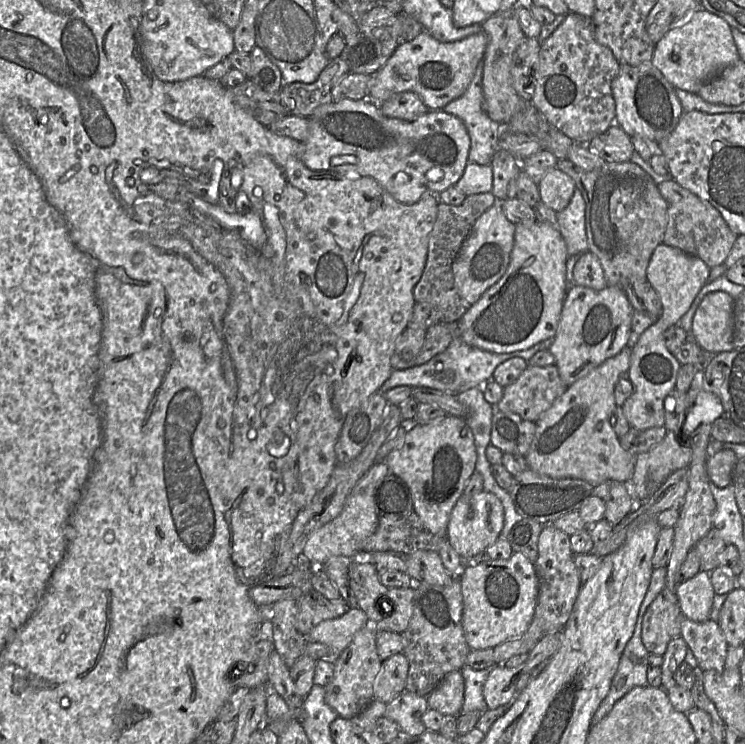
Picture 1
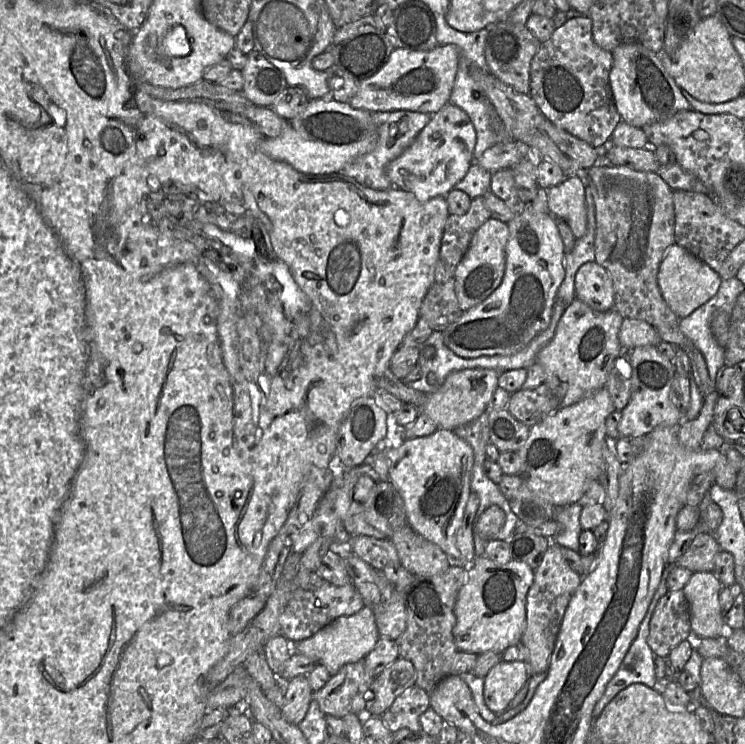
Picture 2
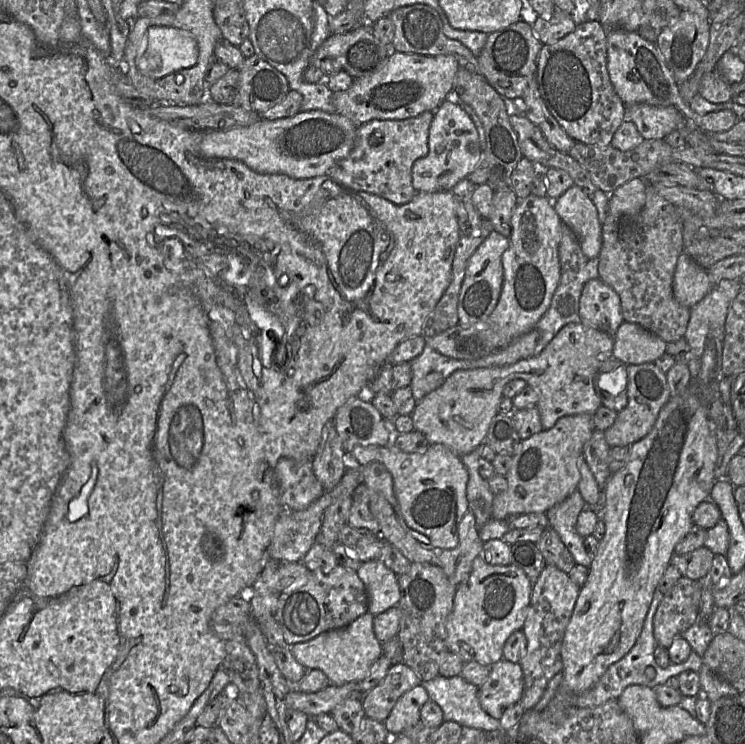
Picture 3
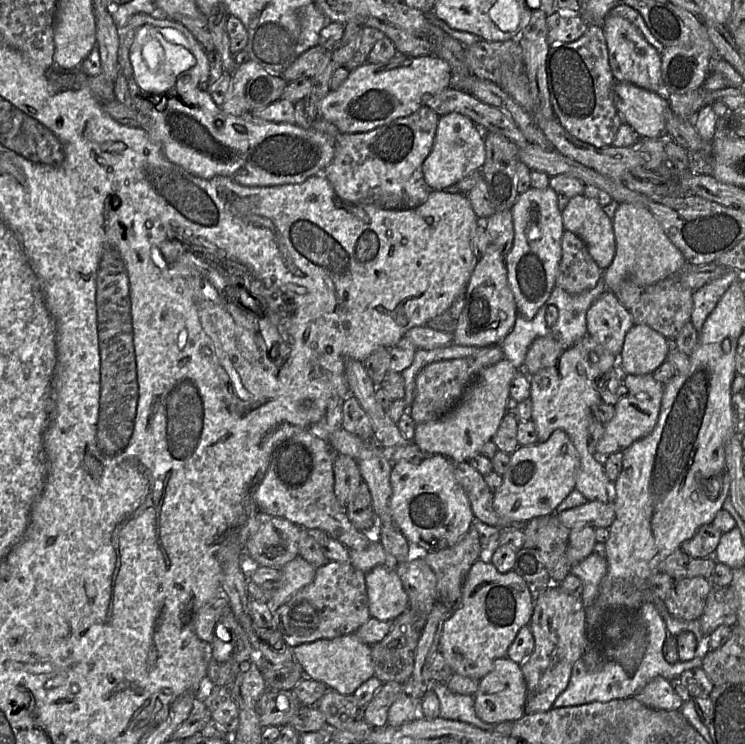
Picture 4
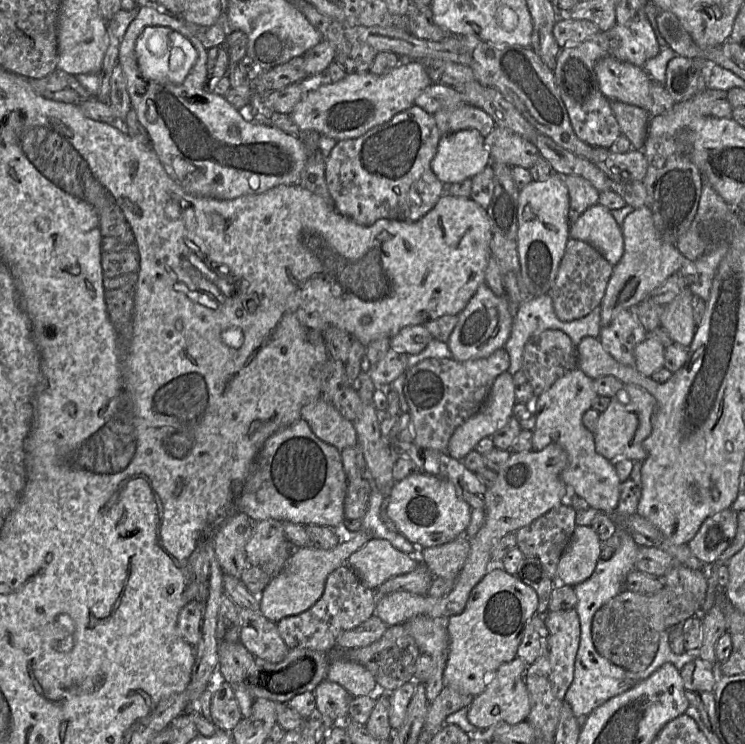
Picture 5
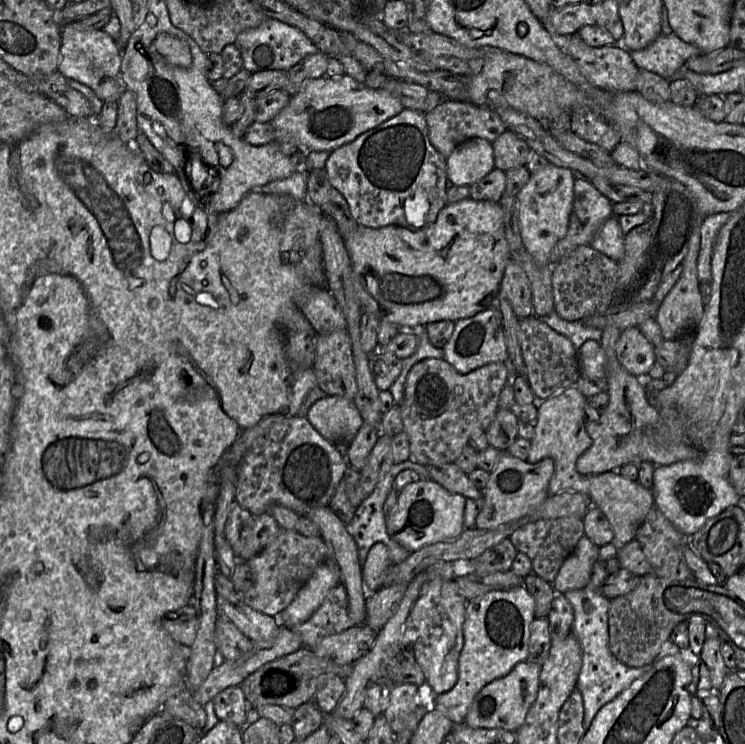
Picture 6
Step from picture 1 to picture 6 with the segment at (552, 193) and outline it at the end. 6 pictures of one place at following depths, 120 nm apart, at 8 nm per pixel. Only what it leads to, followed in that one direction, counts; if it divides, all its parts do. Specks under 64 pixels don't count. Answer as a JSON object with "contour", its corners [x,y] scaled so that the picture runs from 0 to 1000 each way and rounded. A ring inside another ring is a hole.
{"contour":[[[823,289],[808,301],[792,329],[819,348],[831,352],[839,337],[838,316],[828,292]]]}

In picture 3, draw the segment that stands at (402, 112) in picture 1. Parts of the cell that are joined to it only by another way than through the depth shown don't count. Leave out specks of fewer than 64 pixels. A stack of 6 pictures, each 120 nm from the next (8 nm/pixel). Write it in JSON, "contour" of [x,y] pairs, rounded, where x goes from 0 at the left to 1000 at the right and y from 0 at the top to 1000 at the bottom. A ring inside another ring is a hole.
{"contour":[[[583,149],[541,161],[498,161],[481,169],[477,194],[468,208],[454,216],[440,235],[460,251],[510,263],[541,276],[560,259],[553,249],[554,219],[576,204],[576,175]]]}

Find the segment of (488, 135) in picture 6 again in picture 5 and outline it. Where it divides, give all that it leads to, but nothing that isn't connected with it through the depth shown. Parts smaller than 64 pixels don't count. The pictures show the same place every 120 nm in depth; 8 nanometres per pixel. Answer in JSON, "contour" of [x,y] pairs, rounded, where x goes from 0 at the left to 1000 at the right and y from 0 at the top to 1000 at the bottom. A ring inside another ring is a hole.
{"contour":[[[624,140],[609,148],[591,148],[583,153],[593,183],[627,173],[639,173],[651,185],[666,171],[660,157],[650,148]]]}

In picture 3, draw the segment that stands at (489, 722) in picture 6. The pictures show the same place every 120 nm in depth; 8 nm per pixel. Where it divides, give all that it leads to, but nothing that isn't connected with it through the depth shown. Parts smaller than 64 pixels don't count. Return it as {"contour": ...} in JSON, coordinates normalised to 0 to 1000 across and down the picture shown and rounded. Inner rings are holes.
{"contour":[[[674,884],[658,897],[658,906],[643,923],[643,942],[646,950],[658,962],[671,966],[677,956],[695,945],[703,931],[703,907],[698,891],[690,891]]]}

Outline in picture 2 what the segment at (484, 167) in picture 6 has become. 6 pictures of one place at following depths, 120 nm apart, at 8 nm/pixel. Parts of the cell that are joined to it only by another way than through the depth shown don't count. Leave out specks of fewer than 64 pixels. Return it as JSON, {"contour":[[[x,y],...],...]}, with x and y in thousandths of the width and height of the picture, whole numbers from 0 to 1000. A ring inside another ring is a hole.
{"contour":[[[601,137],[581,153],[557,190],[534,212],[523,218],[518,234],[528,253],[553,259],[564,272],[596,263],[627,234],[636,215],[639,173],[628,153]]]}

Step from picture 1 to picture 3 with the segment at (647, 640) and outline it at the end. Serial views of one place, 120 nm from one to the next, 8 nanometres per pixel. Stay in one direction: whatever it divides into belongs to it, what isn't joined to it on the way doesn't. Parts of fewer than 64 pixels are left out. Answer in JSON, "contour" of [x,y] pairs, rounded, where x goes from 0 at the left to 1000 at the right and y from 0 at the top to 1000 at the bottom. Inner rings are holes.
{"contour":[[[914,776],[891,798],[877,833],[882,867],[897,872],[903,860],[937,835],[942,781]]]}

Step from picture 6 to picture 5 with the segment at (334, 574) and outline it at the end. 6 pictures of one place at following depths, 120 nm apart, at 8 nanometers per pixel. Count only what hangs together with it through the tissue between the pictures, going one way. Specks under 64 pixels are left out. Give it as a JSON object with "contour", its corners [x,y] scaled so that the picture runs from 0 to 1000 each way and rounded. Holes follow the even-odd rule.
{"contour":[[[487,712],[463,716],[459,727],[444,739],[428,738],[420,734],[396,737],[385,751],[379,767],[366,778],[348,800],[349,823],[368,836],[379,831],[400,827],[417,817],[432,801],[440,773],[454,762],[464,758],[471,745],[490,733],[499,719]]]}

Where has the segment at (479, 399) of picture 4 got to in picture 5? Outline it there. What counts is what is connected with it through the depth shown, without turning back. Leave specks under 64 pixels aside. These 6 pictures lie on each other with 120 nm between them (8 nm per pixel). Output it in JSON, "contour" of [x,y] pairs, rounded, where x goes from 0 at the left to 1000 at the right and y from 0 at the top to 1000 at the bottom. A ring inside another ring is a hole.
{"contour":[[[678,499],[664,509],[644,551],[609,579],[600,609],[620,620],[647,589],[660,587],[681,569],[689,558],[691,542],[689,504]]]}

